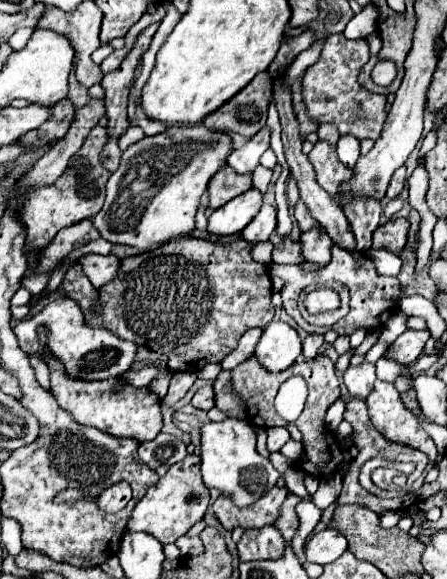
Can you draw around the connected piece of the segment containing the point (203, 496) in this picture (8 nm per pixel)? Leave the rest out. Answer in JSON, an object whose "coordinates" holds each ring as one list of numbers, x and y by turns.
{"coordinates":[[187,454,185,460,173,464,169,472,163,478,159,478,159,482,151,486,147,494,137,502,125,530,147,532,163,544,173,544,177,538,187,534,187,530,205,516,209,506,209,490,201,480,199,464,201,462,195,454]]}

